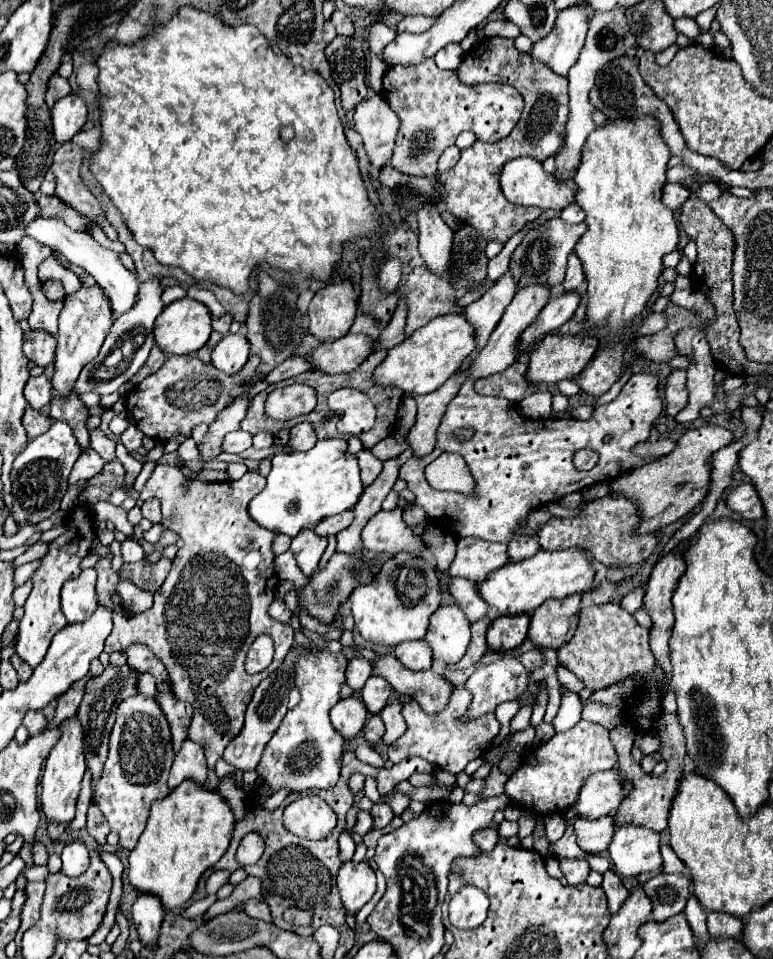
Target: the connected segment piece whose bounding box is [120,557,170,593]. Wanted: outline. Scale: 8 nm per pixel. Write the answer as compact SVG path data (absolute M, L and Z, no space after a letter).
M164 557L150 567L144 567L142 563L126 565L120 569L120 577L132 581L134 585L138 585L144 591L156 593L168 575L168 569L170 569L170 561Z

